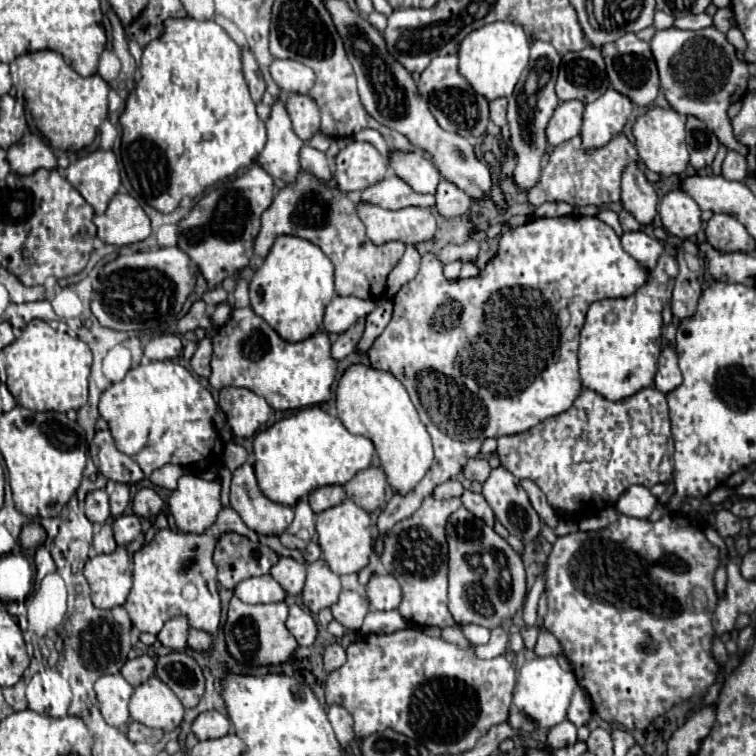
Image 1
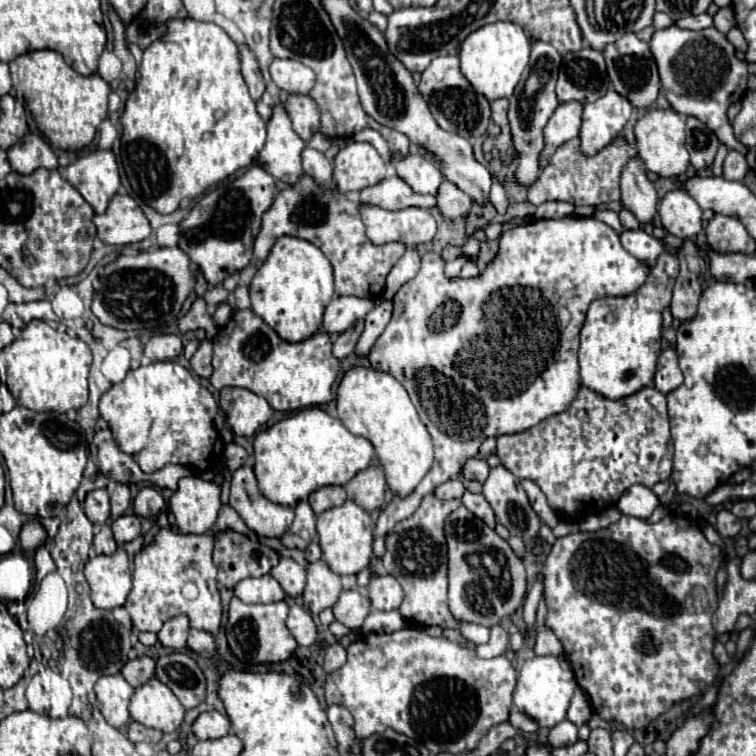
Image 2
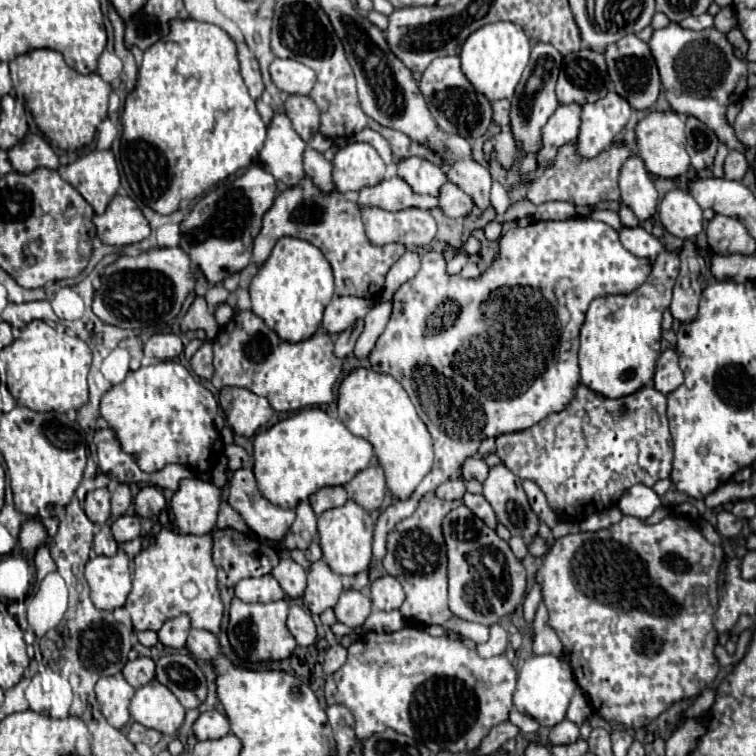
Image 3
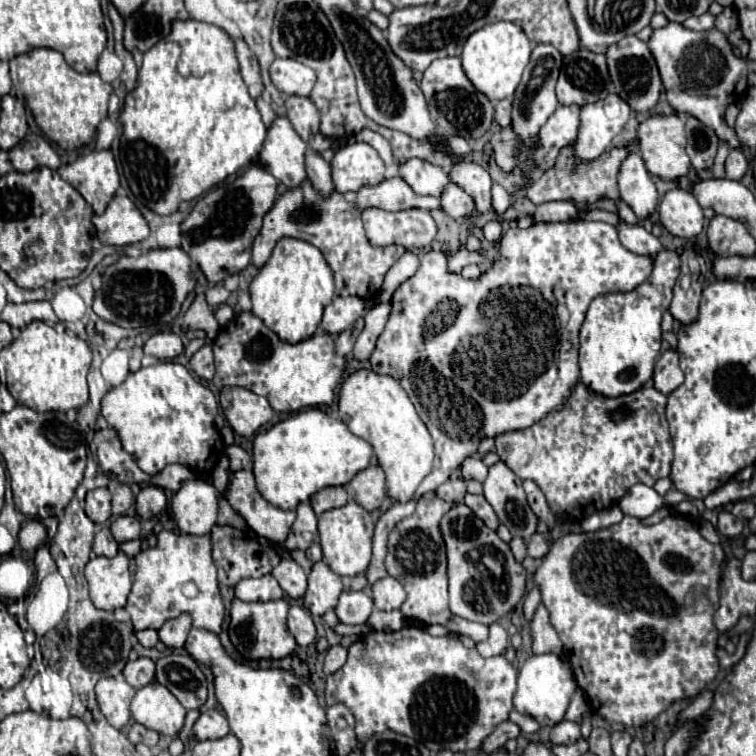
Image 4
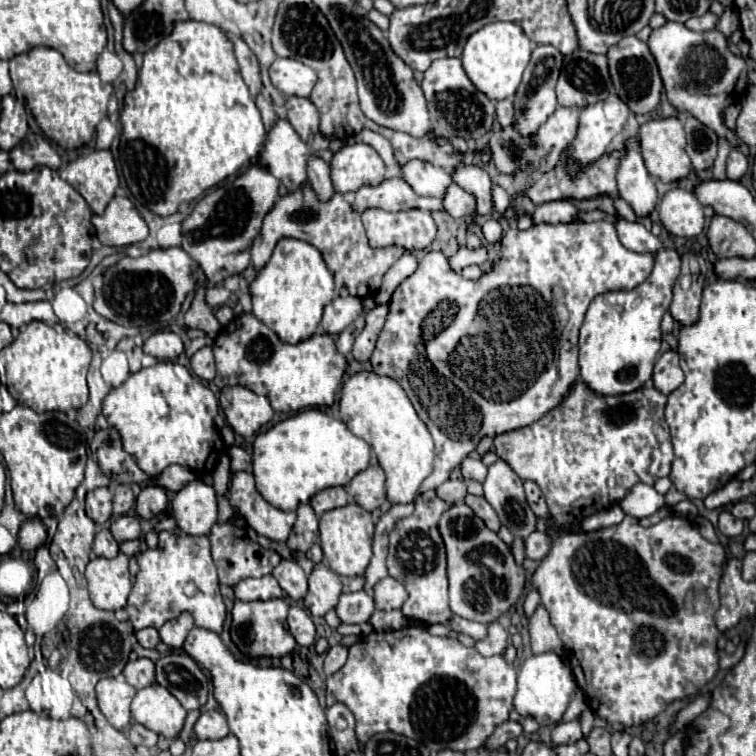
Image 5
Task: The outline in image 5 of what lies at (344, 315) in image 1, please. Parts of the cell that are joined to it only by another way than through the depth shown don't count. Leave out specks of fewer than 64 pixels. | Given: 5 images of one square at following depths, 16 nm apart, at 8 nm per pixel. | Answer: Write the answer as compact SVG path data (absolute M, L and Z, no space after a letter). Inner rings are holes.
M336 296L326 308L324 308L324 316L320 326L328 332L328 334L340 334L348 324L352 324L352 320L356 320L356 316L360 316L360 298L354 296Z

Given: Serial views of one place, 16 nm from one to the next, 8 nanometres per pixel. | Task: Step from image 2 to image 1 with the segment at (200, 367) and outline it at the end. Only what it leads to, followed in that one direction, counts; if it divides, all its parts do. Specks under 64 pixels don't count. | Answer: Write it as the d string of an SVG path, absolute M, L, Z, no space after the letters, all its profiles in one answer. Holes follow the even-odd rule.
M202 338L198 342L198 350L194 352L190 364L192 364L192 370L198 374L198 376L204 376L208 378L212 368L210 368L210 360L212 360L212 342L210 338Z

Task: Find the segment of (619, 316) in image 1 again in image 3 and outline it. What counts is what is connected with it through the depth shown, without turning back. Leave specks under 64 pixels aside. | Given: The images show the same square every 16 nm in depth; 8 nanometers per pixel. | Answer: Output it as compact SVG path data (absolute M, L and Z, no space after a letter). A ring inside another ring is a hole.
M660 252L648 280L628 294L608 294L592 300L580 330L580 380L602 396L628 396L654 376L660 354L662 314L670 306L672 288L680 272L676 252Z

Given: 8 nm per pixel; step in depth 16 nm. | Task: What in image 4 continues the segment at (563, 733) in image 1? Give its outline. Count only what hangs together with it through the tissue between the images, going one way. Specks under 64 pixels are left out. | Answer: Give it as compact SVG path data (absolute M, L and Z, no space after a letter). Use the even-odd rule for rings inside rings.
M560 722L550 732L552 744L574 744L580 738L582 738L580 724L572 724L572 722Z

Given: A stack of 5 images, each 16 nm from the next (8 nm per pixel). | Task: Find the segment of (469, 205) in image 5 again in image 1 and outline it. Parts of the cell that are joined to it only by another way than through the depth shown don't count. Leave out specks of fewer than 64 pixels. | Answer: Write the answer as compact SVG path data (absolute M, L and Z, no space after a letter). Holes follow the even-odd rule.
M442 180L436 190L436 210L446 218L456 218L468 214L472 208L472 198L456 188L452 182Z

